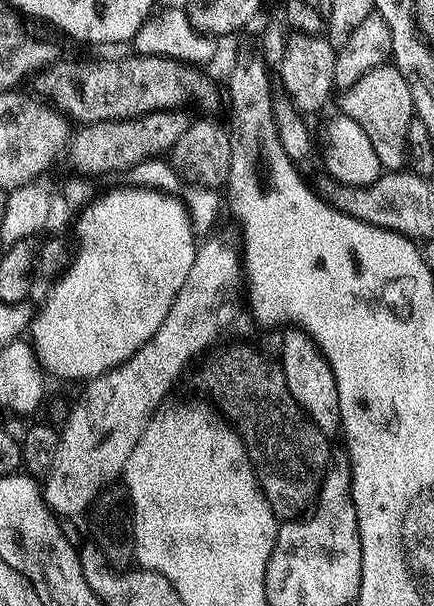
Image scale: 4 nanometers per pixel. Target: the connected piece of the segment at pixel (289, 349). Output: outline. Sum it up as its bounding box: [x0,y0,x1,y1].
[280,329,342,437]

